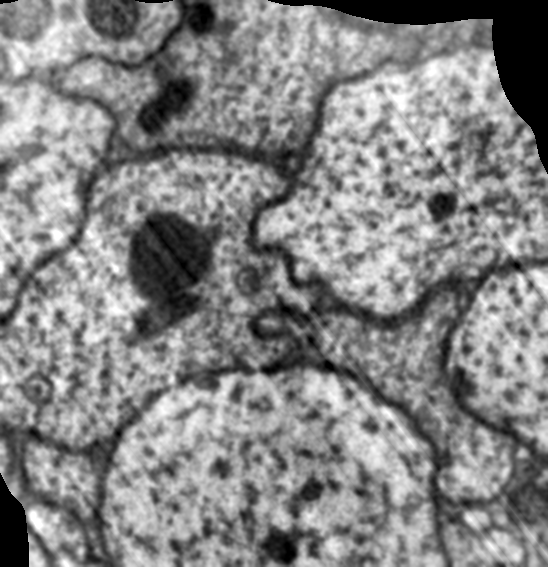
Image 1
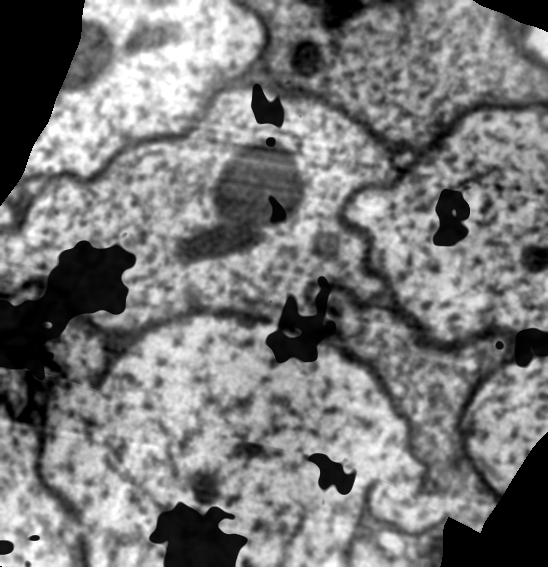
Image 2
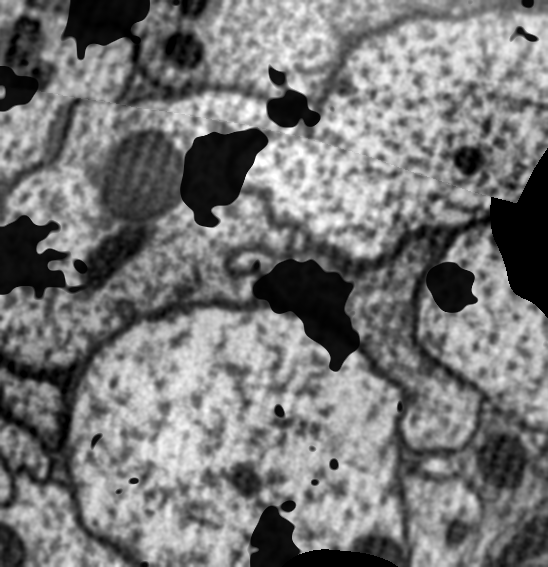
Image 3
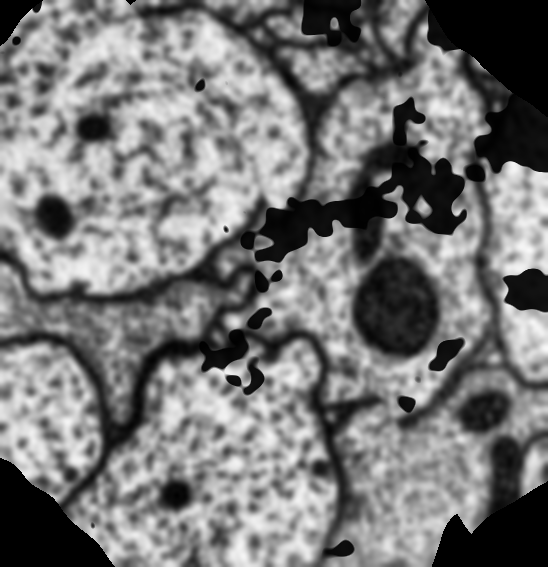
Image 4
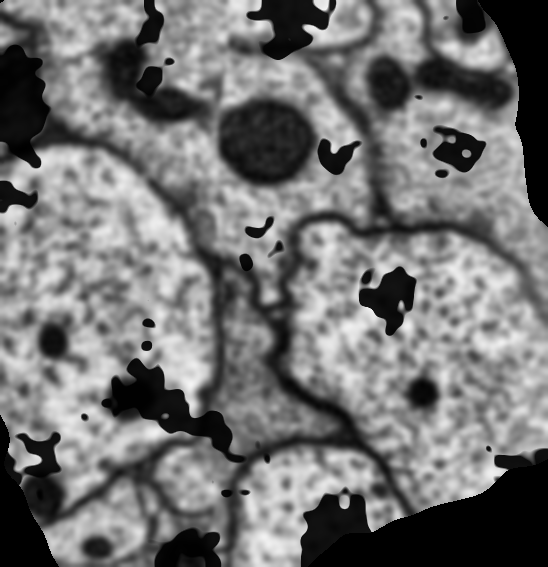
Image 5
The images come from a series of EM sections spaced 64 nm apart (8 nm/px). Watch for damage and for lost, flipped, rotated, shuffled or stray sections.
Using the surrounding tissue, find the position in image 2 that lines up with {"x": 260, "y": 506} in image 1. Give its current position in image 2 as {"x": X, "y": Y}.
{"x": 203, "y": 440}

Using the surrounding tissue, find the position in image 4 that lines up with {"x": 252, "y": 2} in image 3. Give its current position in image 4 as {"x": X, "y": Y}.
{"x": 463, "y": 497}

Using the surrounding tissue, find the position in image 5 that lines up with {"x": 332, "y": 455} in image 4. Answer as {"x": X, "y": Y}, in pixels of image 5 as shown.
{"x": 425, "y": 231}

